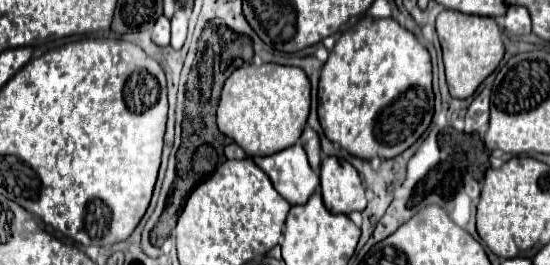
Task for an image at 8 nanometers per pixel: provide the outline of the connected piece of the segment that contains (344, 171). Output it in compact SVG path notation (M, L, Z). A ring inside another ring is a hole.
M324 158L322 160L322 174L320 174L320 188L324 206L336 214L350 214L354 210L362 212L366 208L364 186L356 168L340 158Z

